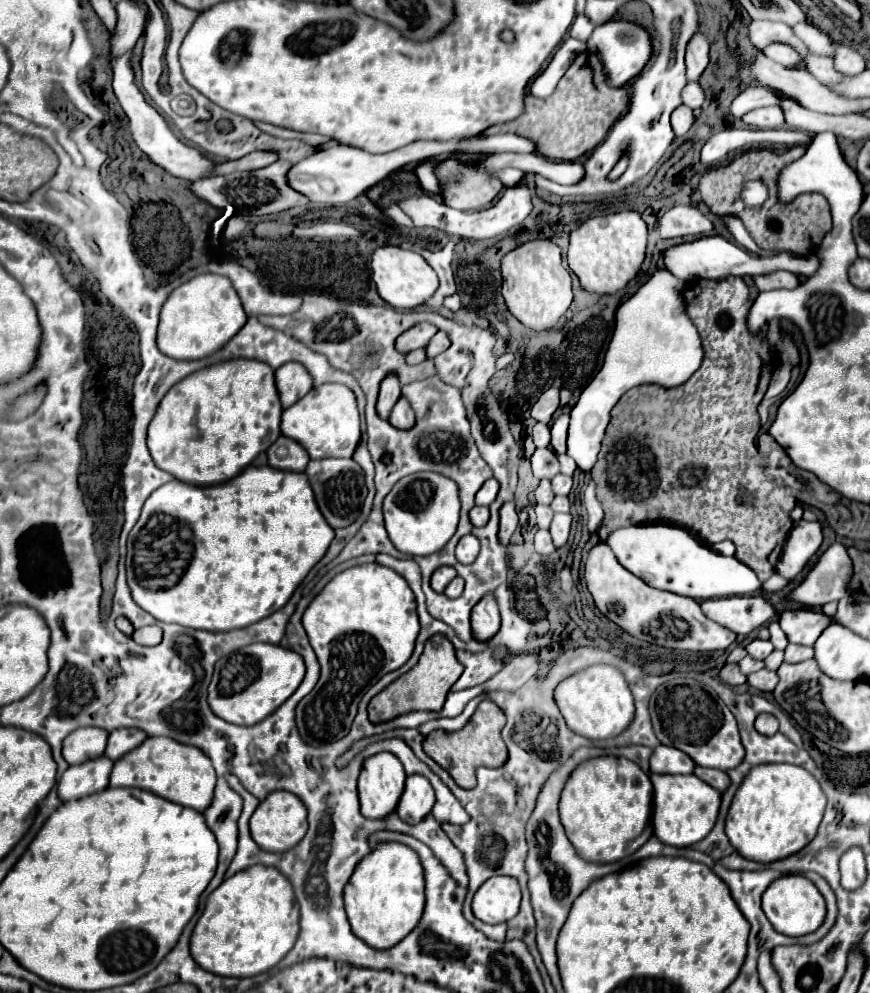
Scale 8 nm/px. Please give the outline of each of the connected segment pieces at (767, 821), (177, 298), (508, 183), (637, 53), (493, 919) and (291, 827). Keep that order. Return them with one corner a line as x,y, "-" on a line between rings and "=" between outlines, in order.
764,763
752,767
736,791
724,831
732,847
746,859
770,863
784,859
812,841
824,815
826,795
818,781
798,765
=
200,273
168,295
160,309
158,347
172,359
200,359
218,351
246,323
246,313
228,277
=
504,169
504,171
500,171
500,181
502,181
504,187
512,187
512,183
522,181
522,177
524,177
524,173
518,171
518,169
=
608,21
596,27
592,37
588,39
588,51
596,53
604,73
606,73
606,83
610,87
624,87
628,85
650,61
652,57
652,45
650,45
650,35
636,23
630,21
=
490,877
472,899
472,913
484,923
504,923
520,909
520,887
512,877
=
272,791
264,801
260,801
258,809
250,817
252,839
264,851
280,853
280,851
288,851
288,849
296,847
298,841
304,837
306,829
308,829
306,807
304,807
304,803
294,793
288,793
288,791

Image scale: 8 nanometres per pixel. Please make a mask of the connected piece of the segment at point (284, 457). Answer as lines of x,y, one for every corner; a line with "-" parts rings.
280,435
276,439
276,443
272,443
272,447
268,447
266,457
268,457
268,465
272,465
276,469
284,469
284,471
304,471
308,459
310,459
298,441
284,437
284,435

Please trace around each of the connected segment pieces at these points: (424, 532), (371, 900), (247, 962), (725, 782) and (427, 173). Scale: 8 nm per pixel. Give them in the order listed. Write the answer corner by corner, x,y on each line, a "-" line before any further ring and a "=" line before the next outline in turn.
422,471
402,477
384,497
384,527
394,547
408,555
430,555
440,551
454,535
460,519
458,485
442,473
=
394,841
378,843
356,863
342,899
356,937
370,947
394,947
418,925
424,911
424,871
416,851
=
252,865
236,875
224,879
206,899
204,913
200,915
192,939
190,939
190,953
192,959
206,971
212,971
216,975
224,977
254,977
270,967
274,967
290,949
292,943
296,941
296,935
300,931
300,909
296,907
294,891
288,879
270,865
=
696,767
694,769
694,775
700,777
704,783
708,783
710,787
718,789
718,791
724,791
728,785
730,785
730,779
724,771
720,769
708,769
708,767
=
432,163
420,164
420,167
416,169
416,177
420,181
420,185
430,193
430,195
436,195
438,189
434,187
436,185
436,177
434,177
434,171
432,171

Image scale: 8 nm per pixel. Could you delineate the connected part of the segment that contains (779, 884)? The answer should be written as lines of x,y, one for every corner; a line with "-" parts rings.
782,875
776,881
772,881
768,889
762,893
762,909
768,921
776,927
776,931
792,937
816,931
816,927
820,927
820,921
824,921
826,911
824,897
816,889
816,885
804,875

